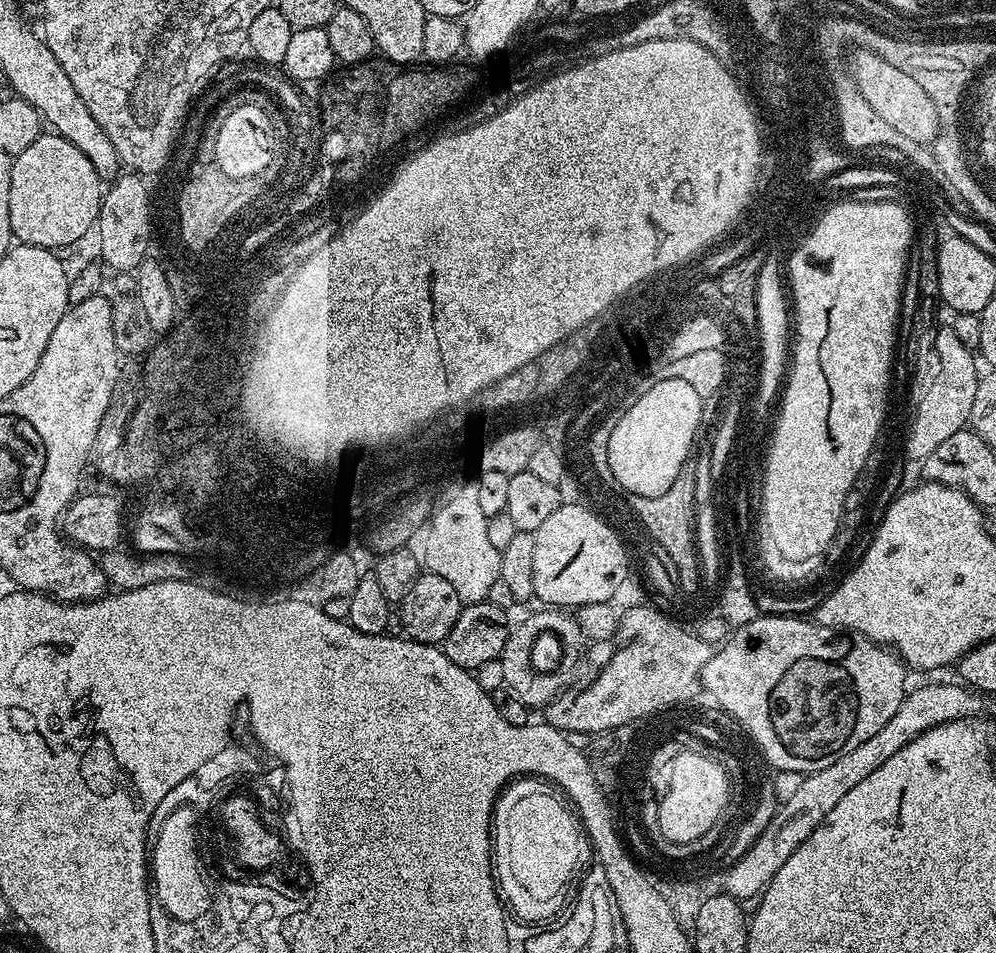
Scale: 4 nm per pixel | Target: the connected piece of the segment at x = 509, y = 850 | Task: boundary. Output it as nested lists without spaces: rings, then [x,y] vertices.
[[[519,777],[500,793],[493,808],[498,822],[498,870],[506,894],[520,912],[520,916],[540,918],[558,907],[565,907],[584,872],[590,866],[594,853],[588,833],[579,815],[569,804],[557,785],[541,777]]]

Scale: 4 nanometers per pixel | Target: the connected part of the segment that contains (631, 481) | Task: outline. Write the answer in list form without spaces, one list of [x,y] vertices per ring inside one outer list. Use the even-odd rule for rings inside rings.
[[[666,380],[652,386],[617,421],[609,442],[610,470],[617,485],[625,488],[627,494],[646,498],[658,498],[674,485],[678,470],[690,459],[690,453],[697,443],[695,432],[700,428],[705,400],[698,396],[698,390],[690,382]],[[668,416],[688,416],[684,432],[672,432]]]

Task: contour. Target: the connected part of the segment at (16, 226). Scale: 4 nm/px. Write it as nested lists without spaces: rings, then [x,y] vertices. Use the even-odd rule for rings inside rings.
[[[41,134],[22,154],[14,157],[10,170],[10,226],[19,243],[33,244],[39,248],[61,250],[76,244],[88,231],[97,227],[100,218],[102,181],[74,142],[57,134]]]

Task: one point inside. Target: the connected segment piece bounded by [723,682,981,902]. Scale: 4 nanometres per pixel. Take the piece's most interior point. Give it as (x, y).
(805, 808)

